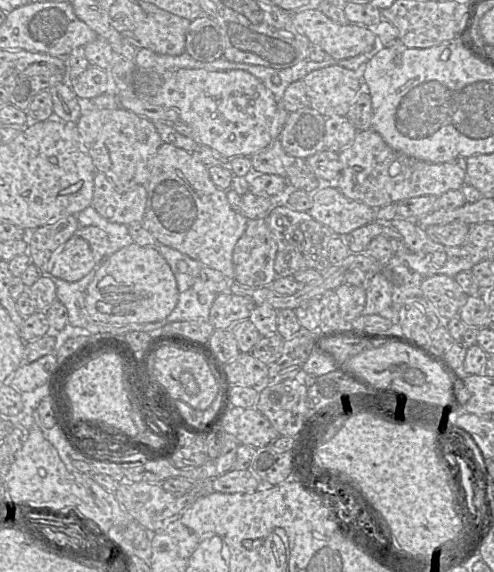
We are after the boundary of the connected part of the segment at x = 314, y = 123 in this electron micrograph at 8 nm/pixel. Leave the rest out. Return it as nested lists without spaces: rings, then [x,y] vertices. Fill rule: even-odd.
[[[311,107],[289,113],[279,140],[284,151],[307,159],[324,148],[326,118]]]

